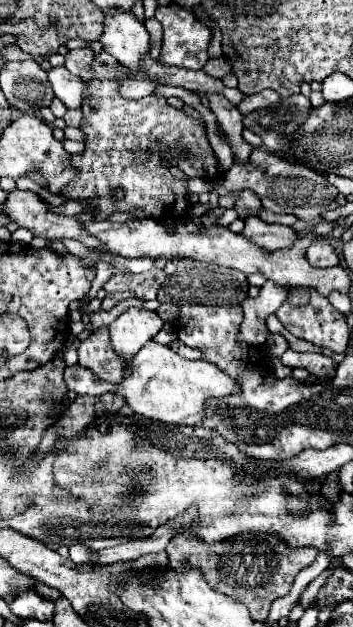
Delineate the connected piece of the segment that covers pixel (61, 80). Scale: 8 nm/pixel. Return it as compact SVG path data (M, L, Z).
M55 67L49 71L49 83L53 85L55 97L59 97L67 109L81 111L87 99L87 85L79 77L71 75L65 67Z

